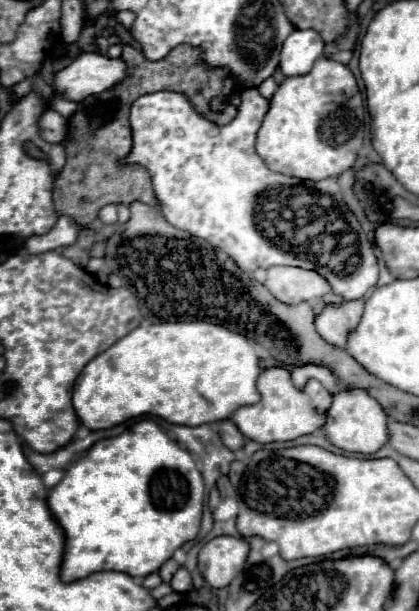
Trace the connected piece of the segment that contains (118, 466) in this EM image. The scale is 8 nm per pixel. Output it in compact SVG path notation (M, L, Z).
M141 420L115 438L95 442L87 456L65 470L63 480L49 490L49 508L65 530L65 554L61 580L75 582L103 570L127 572L145 578L161 568L177 548L193 540L199 532L203 512L203 478L193 456L173 442L153 420Z

